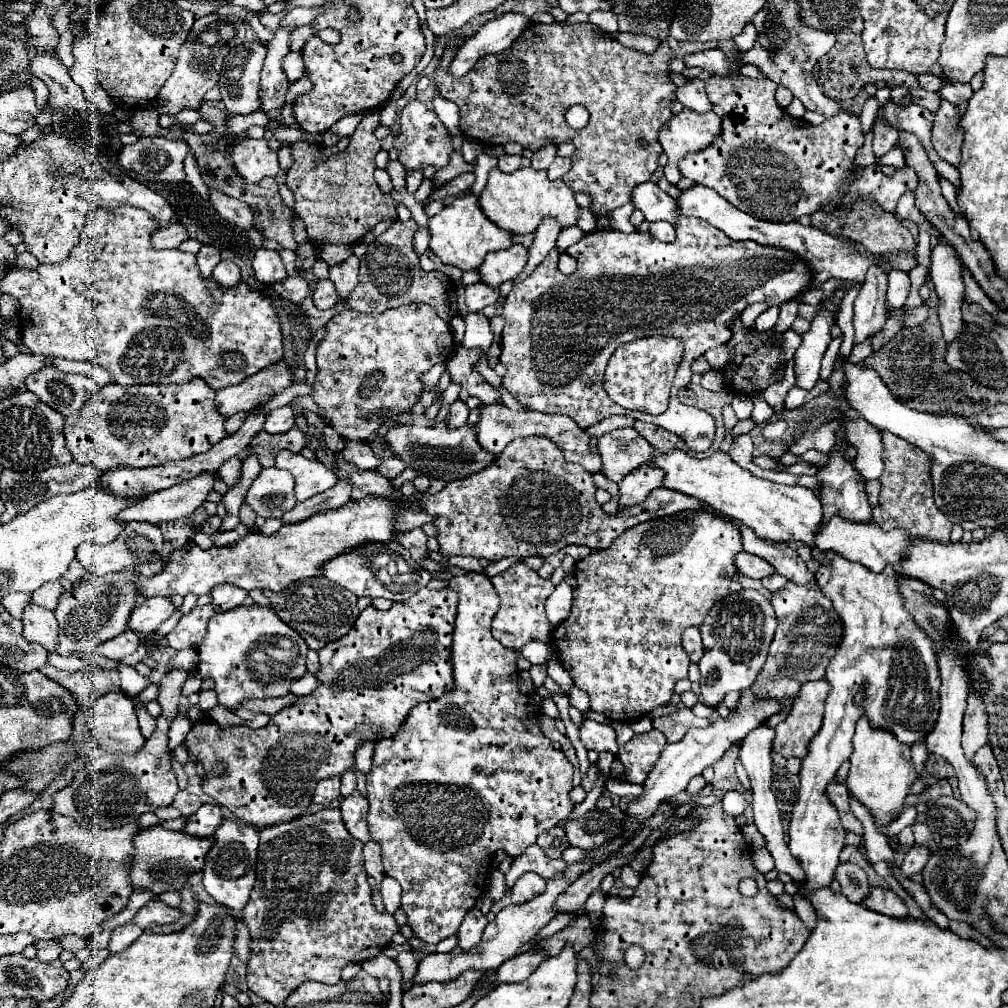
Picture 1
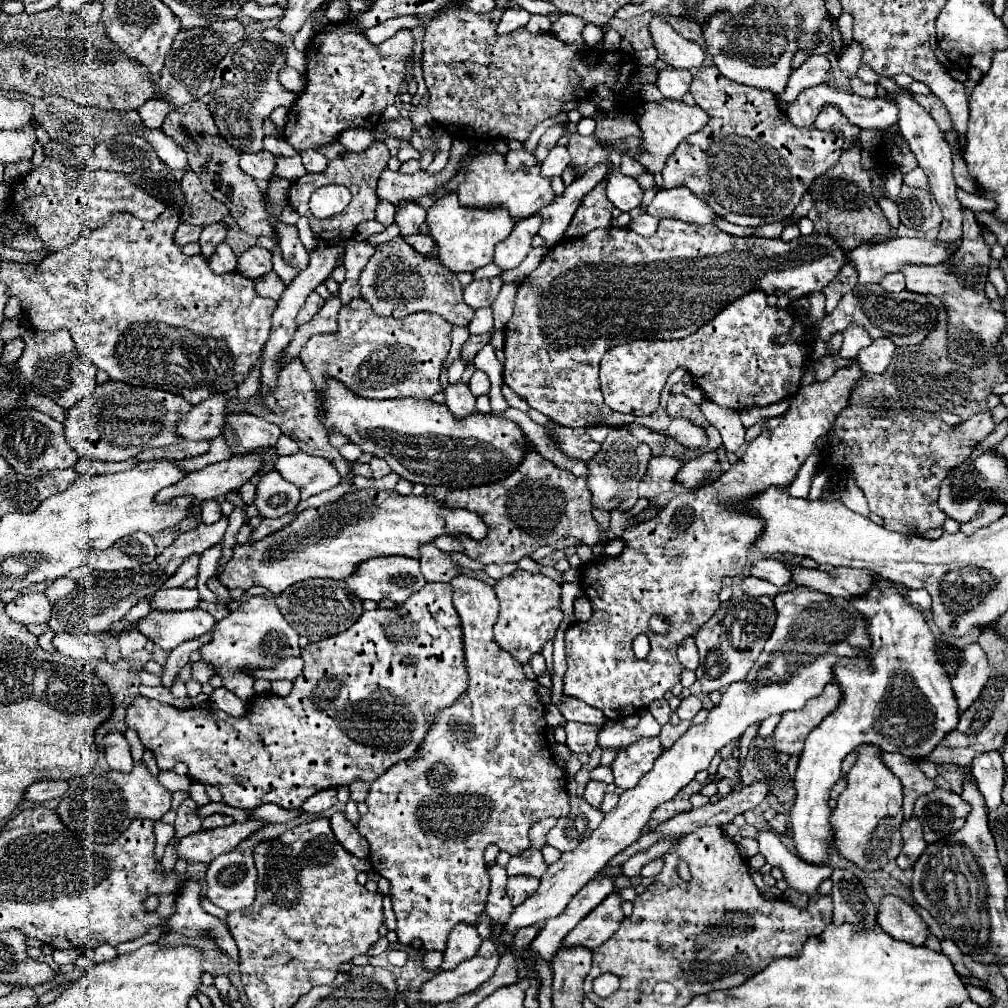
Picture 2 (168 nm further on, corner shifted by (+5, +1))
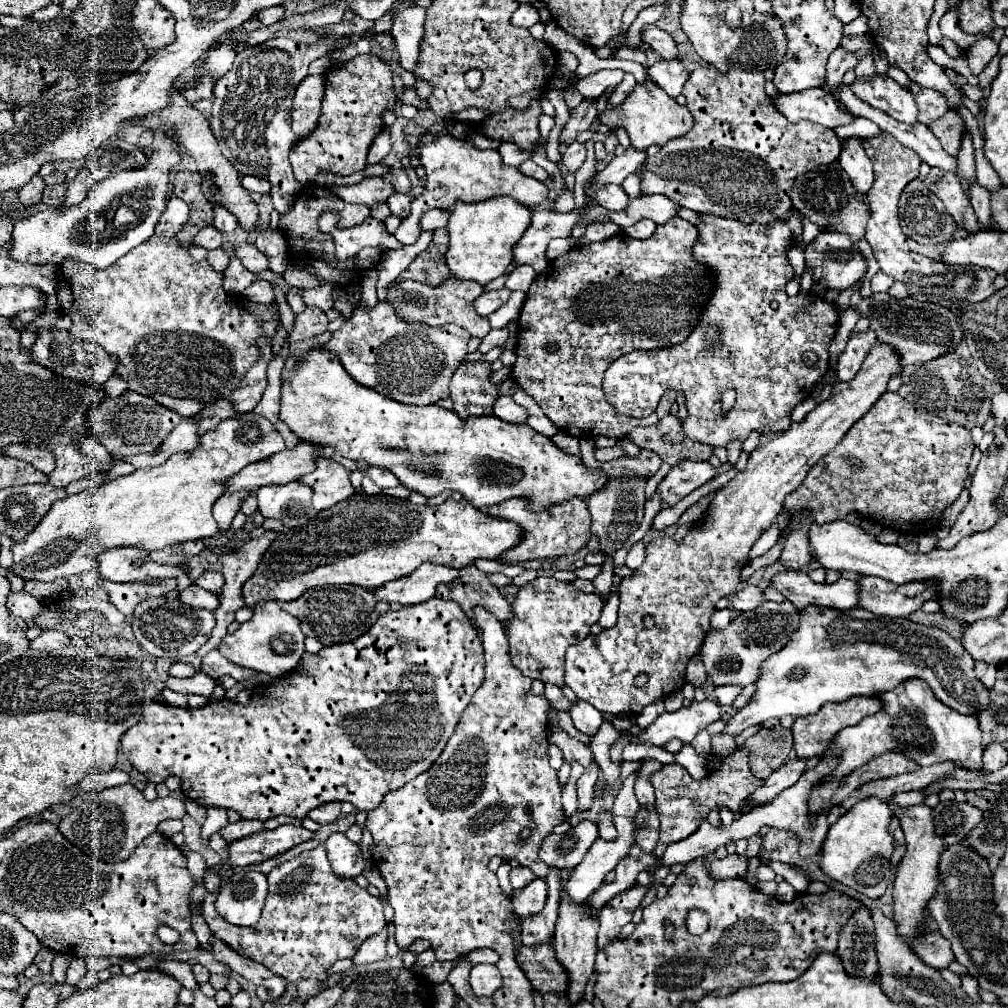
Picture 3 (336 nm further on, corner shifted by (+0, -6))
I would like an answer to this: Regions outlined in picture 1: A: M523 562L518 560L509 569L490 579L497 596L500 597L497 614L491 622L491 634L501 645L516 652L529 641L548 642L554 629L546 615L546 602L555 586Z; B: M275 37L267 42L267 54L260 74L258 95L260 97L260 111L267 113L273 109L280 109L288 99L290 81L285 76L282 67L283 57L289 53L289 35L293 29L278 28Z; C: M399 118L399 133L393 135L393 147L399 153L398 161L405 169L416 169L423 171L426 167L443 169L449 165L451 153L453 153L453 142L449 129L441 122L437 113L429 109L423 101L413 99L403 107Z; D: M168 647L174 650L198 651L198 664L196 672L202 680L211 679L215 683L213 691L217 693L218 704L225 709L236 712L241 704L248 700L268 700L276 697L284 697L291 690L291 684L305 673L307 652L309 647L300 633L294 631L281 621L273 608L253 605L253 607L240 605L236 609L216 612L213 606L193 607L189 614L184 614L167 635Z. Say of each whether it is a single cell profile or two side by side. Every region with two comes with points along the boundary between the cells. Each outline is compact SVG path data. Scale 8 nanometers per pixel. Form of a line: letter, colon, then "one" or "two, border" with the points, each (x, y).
A: one
B: one
C: one
D: two, border (215, 611), (208, 621), (205, 636), (196, 650)

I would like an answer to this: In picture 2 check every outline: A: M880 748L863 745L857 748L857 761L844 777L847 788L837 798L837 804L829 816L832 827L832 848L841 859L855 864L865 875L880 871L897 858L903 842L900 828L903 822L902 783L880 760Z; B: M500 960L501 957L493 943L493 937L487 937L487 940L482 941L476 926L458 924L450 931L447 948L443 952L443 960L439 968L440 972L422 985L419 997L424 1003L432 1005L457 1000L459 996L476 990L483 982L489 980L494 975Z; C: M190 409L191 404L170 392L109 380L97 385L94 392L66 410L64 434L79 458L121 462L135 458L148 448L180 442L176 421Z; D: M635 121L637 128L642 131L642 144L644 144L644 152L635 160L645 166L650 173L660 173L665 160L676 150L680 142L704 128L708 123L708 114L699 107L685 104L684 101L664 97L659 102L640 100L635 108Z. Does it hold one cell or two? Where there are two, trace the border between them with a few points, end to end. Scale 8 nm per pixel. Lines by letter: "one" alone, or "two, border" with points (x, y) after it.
A: one
B: two, border (482, 941), (474, 954), (460, 961), (452, 969), (440, 970)
C: one
D: one

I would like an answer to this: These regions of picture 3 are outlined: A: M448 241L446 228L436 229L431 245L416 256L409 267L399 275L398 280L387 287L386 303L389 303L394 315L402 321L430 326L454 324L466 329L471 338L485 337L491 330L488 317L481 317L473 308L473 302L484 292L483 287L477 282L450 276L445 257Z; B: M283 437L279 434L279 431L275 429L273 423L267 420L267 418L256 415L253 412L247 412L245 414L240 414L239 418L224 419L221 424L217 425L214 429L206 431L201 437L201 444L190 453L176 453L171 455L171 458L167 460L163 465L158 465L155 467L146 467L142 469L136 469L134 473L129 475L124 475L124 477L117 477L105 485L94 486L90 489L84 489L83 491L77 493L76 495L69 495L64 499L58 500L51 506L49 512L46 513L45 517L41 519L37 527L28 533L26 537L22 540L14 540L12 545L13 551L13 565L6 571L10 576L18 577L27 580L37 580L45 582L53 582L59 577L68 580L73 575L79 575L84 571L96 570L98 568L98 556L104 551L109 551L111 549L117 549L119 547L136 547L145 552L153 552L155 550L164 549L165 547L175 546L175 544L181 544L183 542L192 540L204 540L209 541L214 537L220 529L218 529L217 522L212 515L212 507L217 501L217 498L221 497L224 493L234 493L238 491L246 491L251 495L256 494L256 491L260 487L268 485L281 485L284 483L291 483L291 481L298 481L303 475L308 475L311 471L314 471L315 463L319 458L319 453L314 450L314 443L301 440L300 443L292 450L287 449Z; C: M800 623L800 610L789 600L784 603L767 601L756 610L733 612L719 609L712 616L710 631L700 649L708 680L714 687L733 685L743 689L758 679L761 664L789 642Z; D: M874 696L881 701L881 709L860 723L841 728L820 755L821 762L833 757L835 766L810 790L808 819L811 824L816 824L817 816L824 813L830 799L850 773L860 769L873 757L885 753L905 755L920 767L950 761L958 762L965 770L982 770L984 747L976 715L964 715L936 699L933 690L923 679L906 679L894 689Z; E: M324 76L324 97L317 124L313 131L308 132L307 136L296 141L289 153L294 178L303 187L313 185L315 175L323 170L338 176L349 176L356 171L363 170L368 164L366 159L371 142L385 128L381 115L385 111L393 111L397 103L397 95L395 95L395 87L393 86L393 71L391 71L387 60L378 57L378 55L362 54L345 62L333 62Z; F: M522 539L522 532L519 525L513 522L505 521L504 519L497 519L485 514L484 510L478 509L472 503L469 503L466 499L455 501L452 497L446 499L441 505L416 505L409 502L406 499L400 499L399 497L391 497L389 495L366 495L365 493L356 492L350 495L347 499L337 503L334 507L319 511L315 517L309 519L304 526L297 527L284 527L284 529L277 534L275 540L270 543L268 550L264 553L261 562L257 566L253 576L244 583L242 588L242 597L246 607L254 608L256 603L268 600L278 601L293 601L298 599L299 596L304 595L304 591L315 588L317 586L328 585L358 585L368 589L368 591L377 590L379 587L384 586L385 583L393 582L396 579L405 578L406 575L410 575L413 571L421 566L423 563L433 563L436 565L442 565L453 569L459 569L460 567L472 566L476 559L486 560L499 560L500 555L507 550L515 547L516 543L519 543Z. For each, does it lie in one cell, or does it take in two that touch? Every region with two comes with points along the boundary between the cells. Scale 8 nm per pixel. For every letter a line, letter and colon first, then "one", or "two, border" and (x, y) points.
A: two, border (450, 276), (447, 276), (436, 285), (420, 282), (412, 278), (398, 280)
B: two, border (286, 448), (274, 452), (266, 458), (249, 462), (243, 466), (222, 483), (224, 492)
C: two, border (733, 612), (730, 620), (724, 627), (710, 630)
D: one
E: one
F: one

